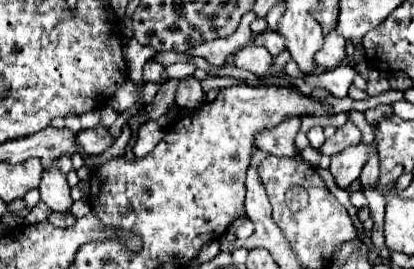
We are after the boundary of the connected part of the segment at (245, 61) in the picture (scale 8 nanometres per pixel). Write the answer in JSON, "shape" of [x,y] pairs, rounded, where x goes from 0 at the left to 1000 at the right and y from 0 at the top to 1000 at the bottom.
{"shape":[[[611,160],[592,167],[587,182],[577,182],[568,204],[563,204],[563,234],[568,249],[582,249],[582,257],[597,257],[616,279],[645,279],[645,271],[659,271],[669,286],[693,286],[688,271],[664,271],[655,264],[655,197],[640,182],[640,175],[621,175]]]}

